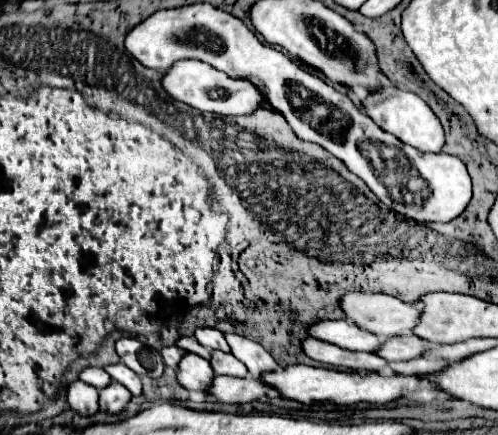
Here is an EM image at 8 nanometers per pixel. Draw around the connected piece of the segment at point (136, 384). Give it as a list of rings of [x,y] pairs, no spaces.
[[[119,362],[119,364],[113,364],[113,366],[105,366],[105,372],[107,372],[115,382],[123,384],[133,396],[139,396],[139,394],[141,394],[141,380],[139,380],[139,376],[137,376],[133,370],[129,370],[127,366],[123,366],[121,362]]]

